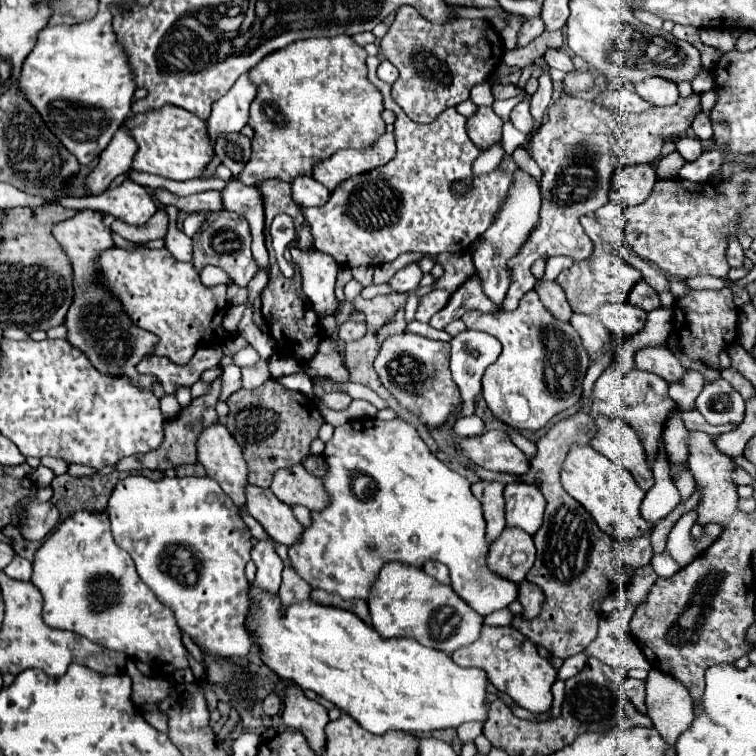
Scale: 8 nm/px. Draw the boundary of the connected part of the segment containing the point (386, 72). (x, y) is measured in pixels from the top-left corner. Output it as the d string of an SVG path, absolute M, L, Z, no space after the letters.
M382 60L380 66L378 66L378 78L384 80L384 82L388 82L388 84L392 84L398 78L396 66L392 62L388 62L388 60Z

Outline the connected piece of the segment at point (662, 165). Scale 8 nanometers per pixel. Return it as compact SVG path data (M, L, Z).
M672 152L672 154L666 154L658 160L656 172L660 178L672 178L672 176L678 176L680 166L684 166L684 164L686 164L686 160L678 152Z

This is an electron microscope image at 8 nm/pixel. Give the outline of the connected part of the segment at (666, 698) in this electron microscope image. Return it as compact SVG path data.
M650 670L646 678L646 706L648 716L660 736L676 746L678 736L692 724L692 700L688 690L670 674Z

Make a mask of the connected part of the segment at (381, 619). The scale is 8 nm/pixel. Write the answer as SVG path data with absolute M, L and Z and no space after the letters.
M390 562L380 570L380 576L368 596L368 608L374 630L390 638L412 638L424 646L452 654L456 648L472 644L480 636L484 616L462 602L452 586L444 586L426 576L420 568Z

